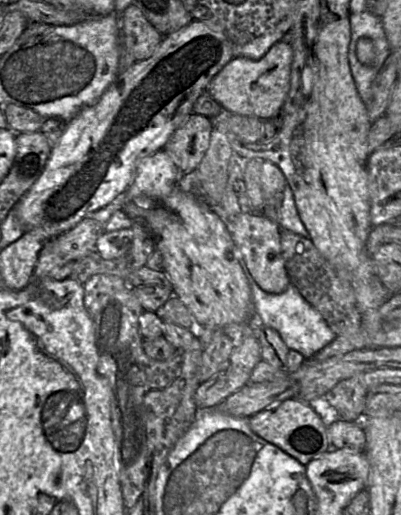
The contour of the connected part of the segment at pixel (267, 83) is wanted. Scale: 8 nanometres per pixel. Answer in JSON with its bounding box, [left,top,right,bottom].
[206,41,293,119]

